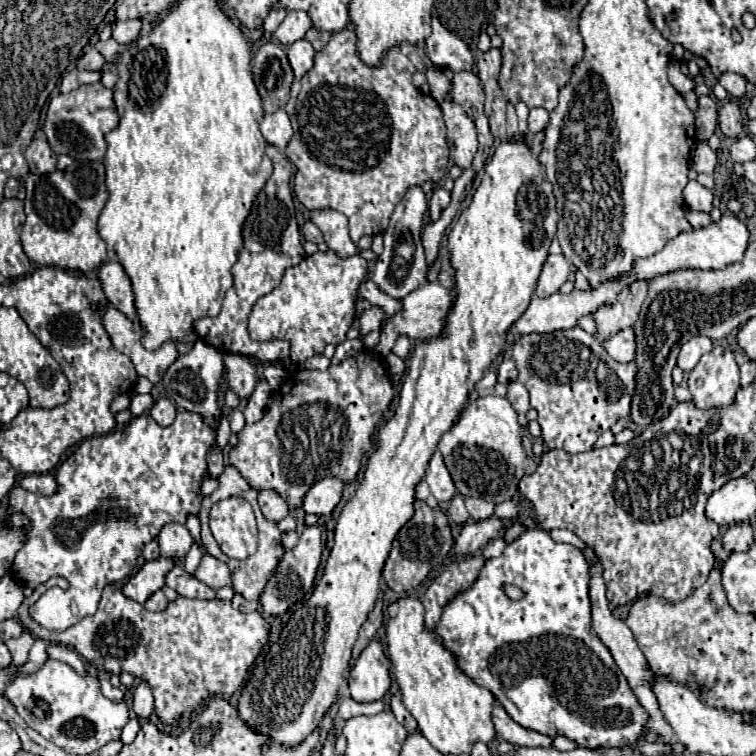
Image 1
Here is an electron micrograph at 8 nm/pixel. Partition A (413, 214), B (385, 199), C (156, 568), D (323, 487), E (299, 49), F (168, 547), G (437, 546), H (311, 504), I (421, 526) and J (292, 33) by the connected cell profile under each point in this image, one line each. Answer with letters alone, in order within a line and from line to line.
A
B
C
D H
E
F
G I
J

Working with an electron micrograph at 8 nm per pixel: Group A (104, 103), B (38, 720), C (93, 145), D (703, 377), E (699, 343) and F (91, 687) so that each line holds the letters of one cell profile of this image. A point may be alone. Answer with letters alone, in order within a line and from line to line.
A C
B F
D
E

